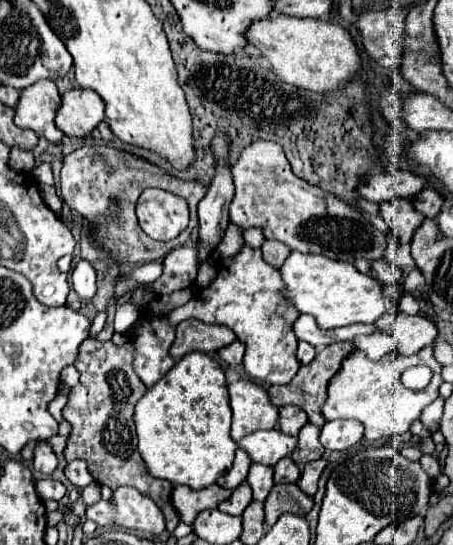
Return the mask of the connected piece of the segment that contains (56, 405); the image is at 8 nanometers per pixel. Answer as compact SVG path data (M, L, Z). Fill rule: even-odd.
M59 393L48 405L48 410L58 423L63 419L62 410L67 402L68 397Z

